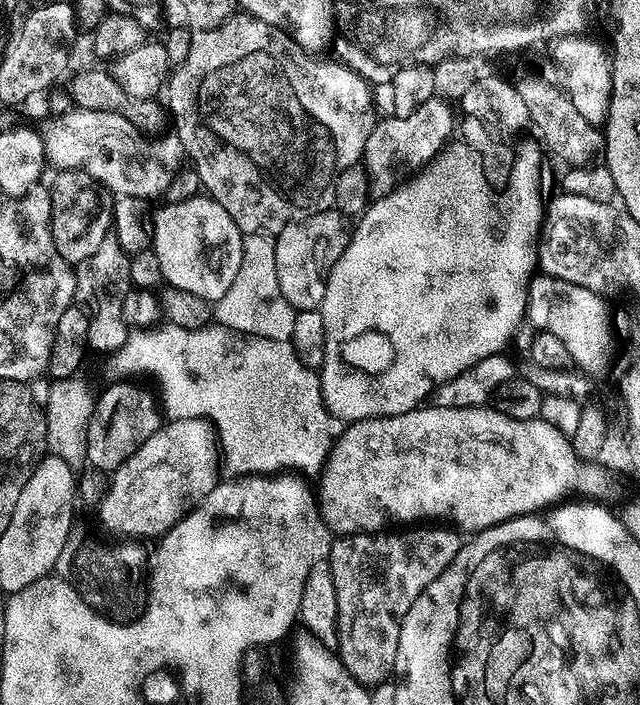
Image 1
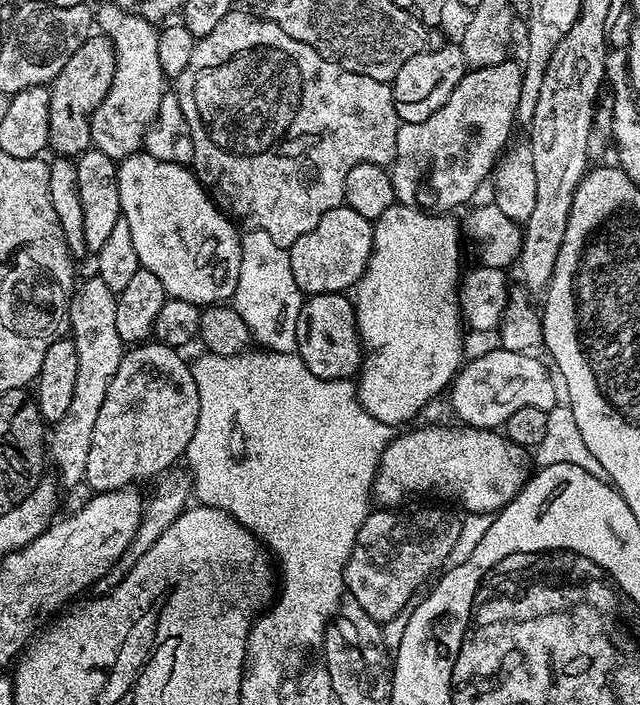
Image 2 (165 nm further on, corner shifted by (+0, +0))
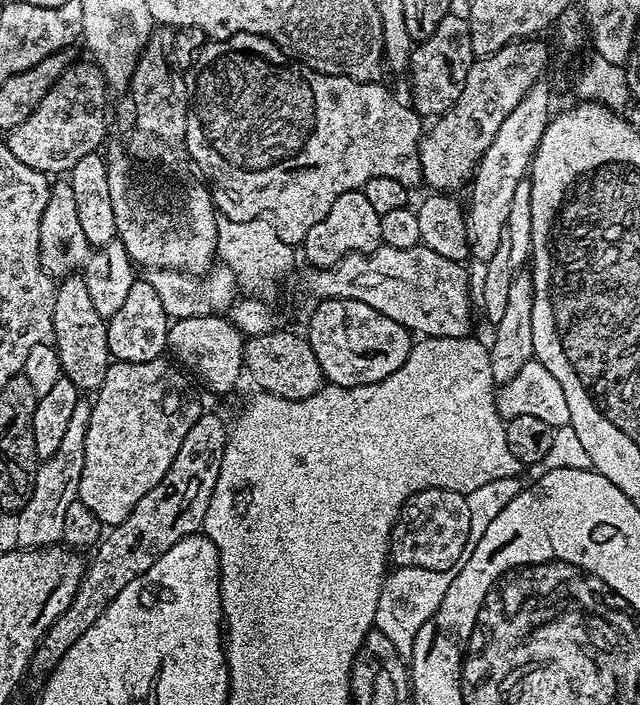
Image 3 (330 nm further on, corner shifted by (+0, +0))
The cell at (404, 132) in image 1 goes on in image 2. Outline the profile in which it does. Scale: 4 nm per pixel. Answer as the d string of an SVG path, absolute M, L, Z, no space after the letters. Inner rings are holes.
M509 58L494 66L468 70L445 104L434 110L425 121L401 123L396 139L396 157L390 165L394 194L399 203L418 208L421 212L448 214L459 204L467 205L467 200L479 190L480 183L489 179L490 171L501 153L500 147L507 142L512 124L517 123L516 107L520 101L524 73L521 65L517 61L515 64L514 60Z

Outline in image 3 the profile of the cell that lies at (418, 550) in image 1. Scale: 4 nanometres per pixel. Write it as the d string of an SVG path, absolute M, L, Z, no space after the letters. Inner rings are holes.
M427 488L413 494L400 507L392 533L388 536L388 555L391 563L399 567L446 571L458 562L468 533L470 515L465 493L449 488Z

